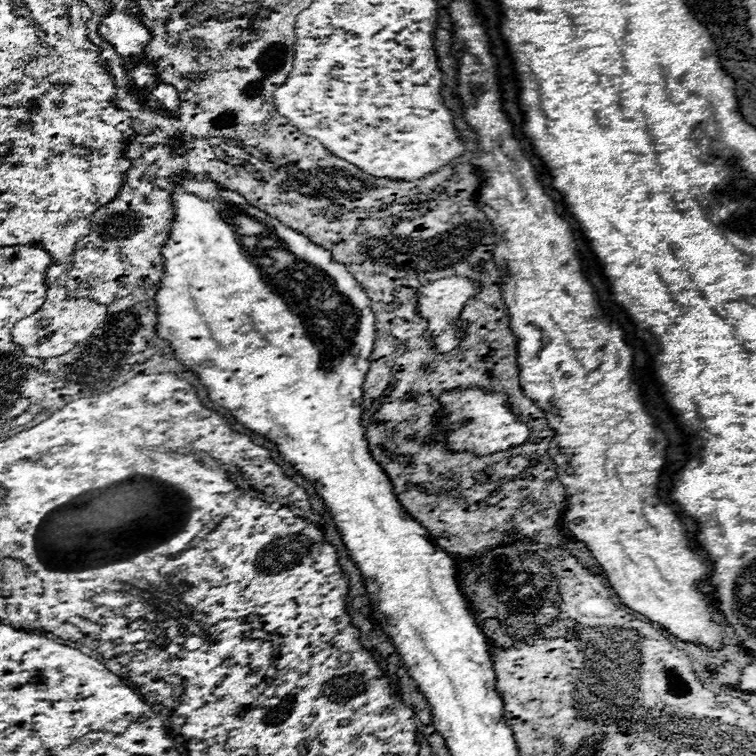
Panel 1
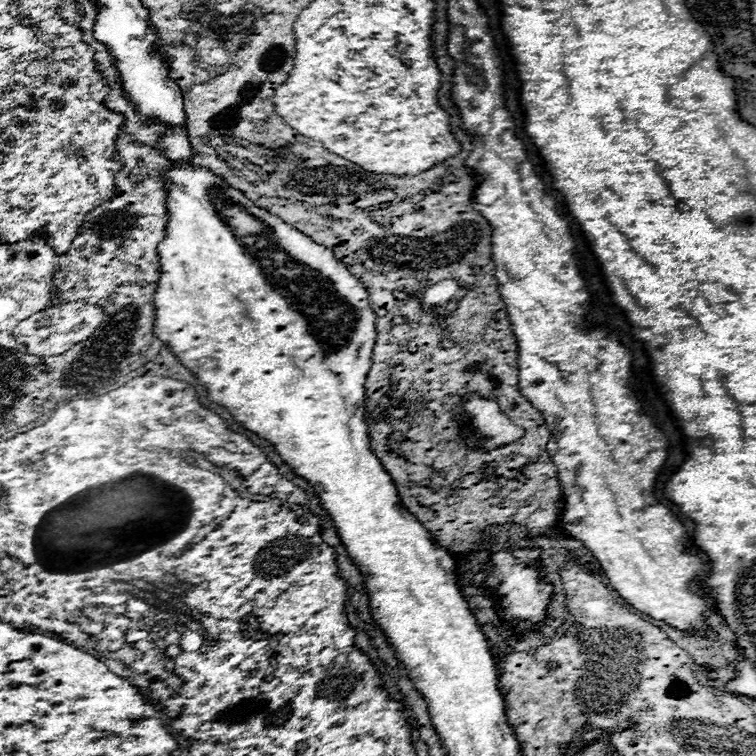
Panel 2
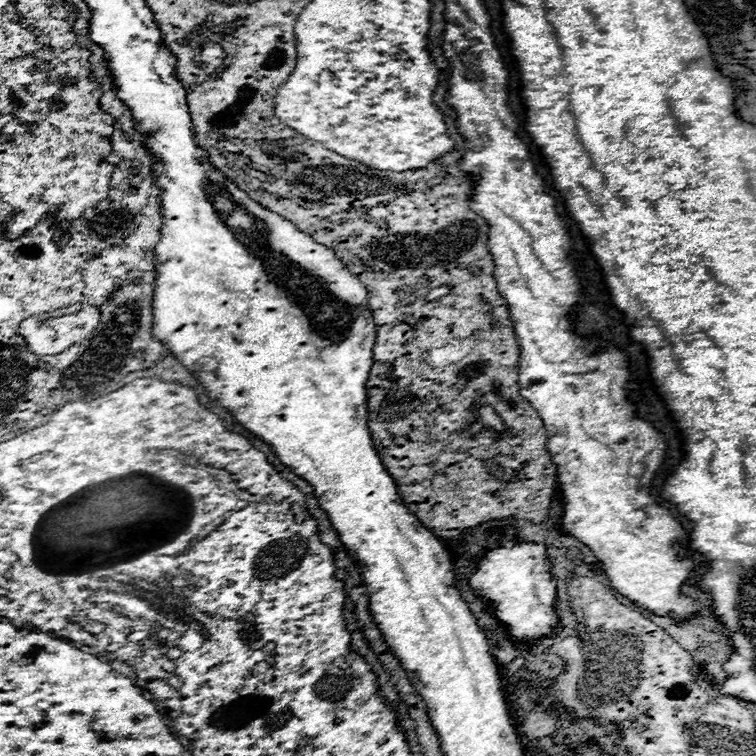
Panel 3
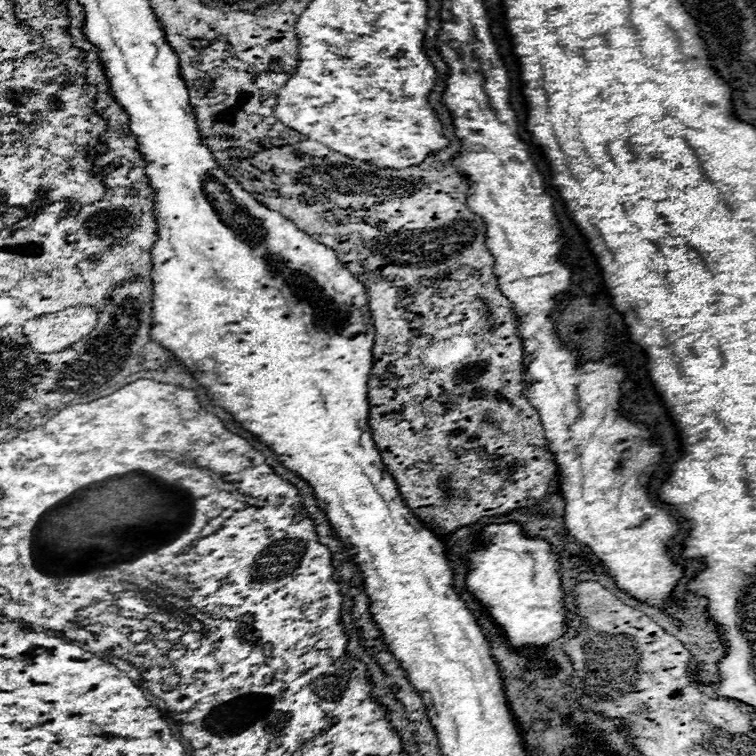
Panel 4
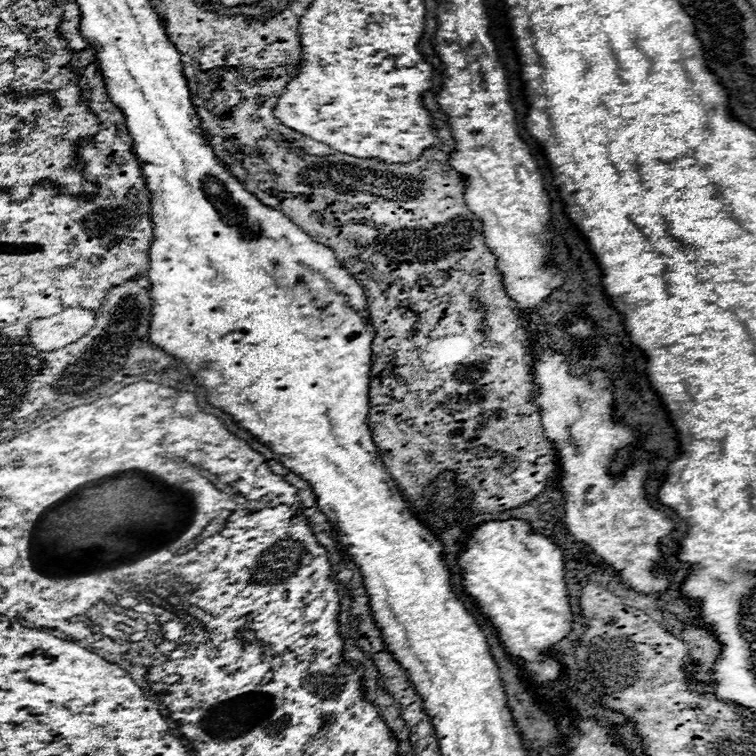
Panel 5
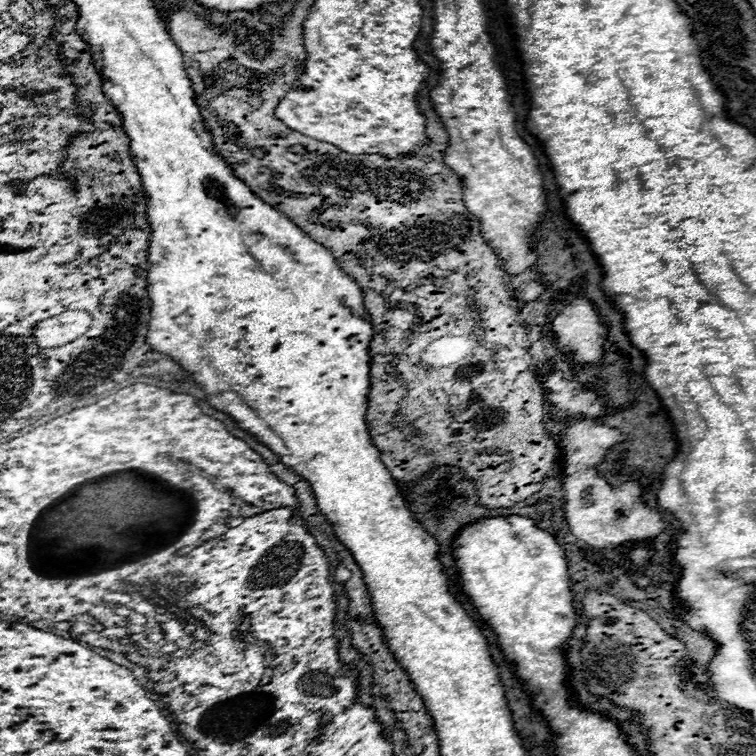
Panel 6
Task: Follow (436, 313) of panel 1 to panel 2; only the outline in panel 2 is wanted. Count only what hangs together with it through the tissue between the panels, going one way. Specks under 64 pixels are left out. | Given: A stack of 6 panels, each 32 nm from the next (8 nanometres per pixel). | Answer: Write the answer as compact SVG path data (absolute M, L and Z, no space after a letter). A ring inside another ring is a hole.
M446 280L446 282L438 282L436 286L430 286L422 296L422 304L424 308L446 306L448 310L456 310L456 302L448 302L448 300L460 298L460 296L464 296L464 290L460 290L460 284L454 280Z

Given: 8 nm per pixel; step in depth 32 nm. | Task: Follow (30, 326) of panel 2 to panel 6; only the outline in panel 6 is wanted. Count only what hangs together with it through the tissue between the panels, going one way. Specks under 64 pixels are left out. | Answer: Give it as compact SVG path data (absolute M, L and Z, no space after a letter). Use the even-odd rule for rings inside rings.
M70 310L34 326L34 342L40 348L58 348L84 334L90 326L90 316L82 310Z

